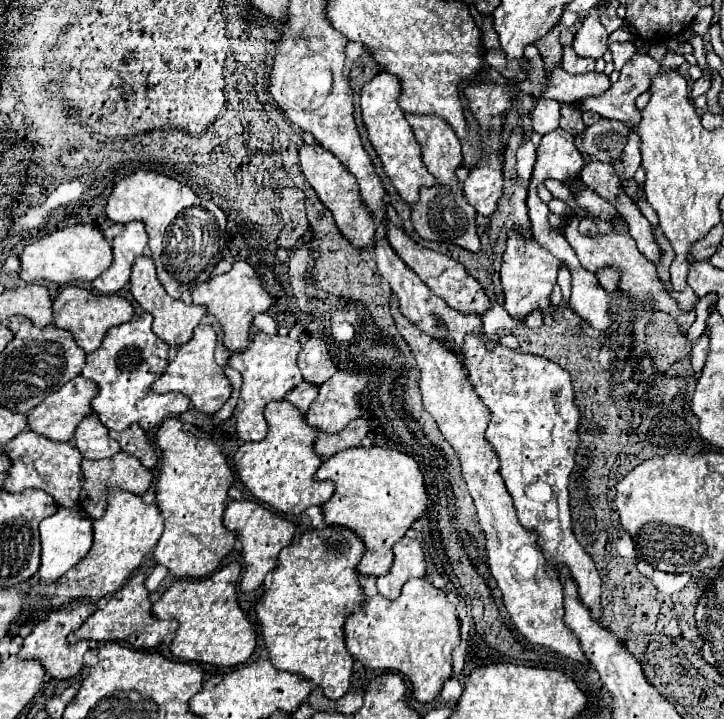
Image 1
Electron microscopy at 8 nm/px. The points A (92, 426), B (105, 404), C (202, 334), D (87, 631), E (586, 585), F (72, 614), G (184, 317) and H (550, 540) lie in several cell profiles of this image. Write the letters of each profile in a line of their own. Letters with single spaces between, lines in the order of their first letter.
A
B
C
D
E H
F
G

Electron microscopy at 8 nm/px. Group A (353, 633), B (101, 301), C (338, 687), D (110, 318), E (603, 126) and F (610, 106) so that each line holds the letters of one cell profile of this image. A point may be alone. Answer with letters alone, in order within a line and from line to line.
A
B D
C
E
F

